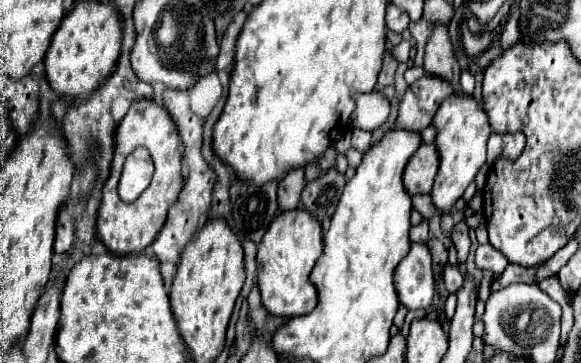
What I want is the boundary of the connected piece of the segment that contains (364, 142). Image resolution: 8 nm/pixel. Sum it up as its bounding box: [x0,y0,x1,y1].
[352,128,372,152]

